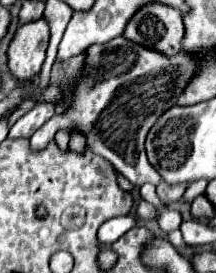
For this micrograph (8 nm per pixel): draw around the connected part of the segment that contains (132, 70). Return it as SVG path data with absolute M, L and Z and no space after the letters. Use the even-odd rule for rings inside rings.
M125 37L111 39L103 45L91 45L87 49L85 73L71 95L71 107L63 115L53 115L41 129L37 129L31 137L31 147L45 149L59 129L69 131L77 127L85 133L87 145L111 161L135 187L141 187L143 183L157 185L161 175L147 161L145 137L159 119L159 113L177 103L179 93L185 89L195 69L197 59L183 51L169 59L153 49L133 45Z

